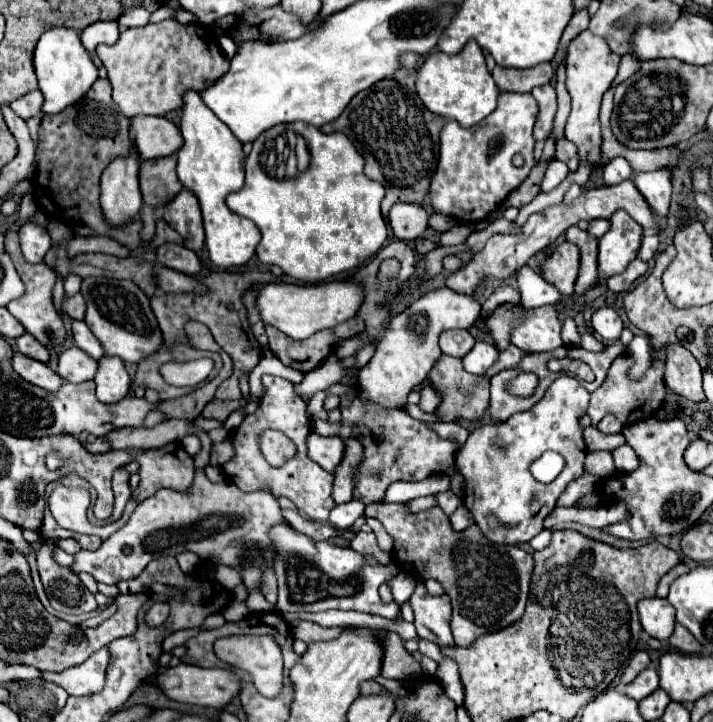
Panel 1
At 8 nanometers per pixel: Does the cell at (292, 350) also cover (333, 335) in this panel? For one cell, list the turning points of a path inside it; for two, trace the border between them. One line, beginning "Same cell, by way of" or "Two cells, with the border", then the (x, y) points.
Same cell, by way of (312, 343)

